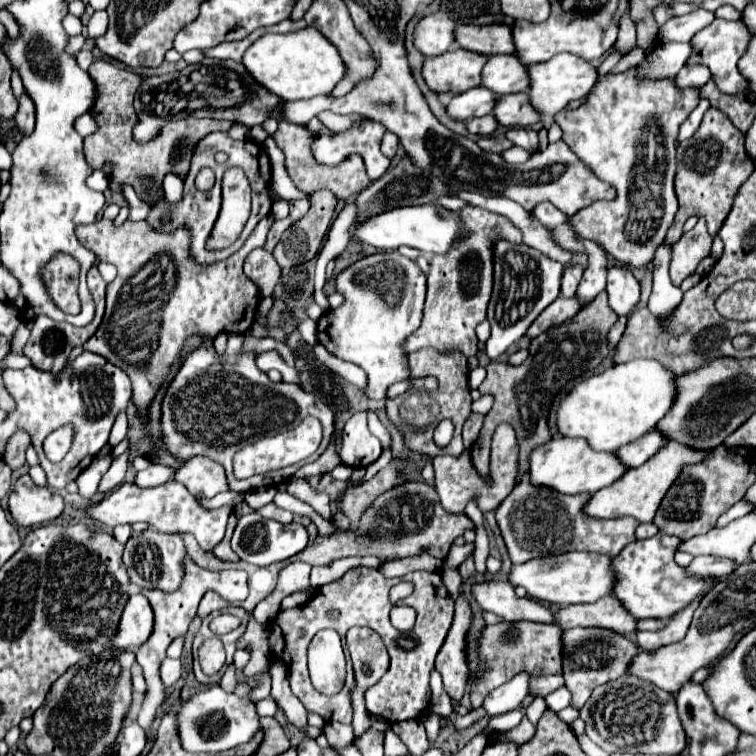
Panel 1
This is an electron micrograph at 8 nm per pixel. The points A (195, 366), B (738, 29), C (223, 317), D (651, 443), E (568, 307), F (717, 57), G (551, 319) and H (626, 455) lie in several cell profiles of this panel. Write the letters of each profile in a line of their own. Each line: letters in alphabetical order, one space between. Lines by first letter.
A
B F
C
D H
E G

